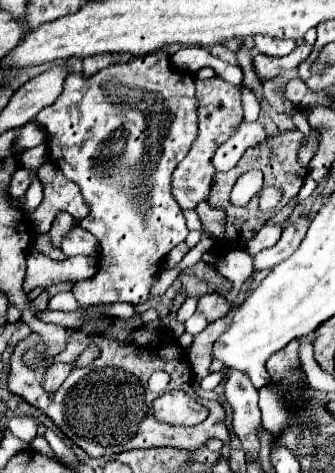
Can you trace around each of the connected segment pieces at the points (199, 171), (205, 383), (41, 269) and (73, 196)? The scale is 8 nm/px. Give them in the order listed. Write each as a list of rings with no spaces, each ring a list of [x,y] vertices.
[[[195,77],[195,87],[197,87],[197,103],[199,103],[199,135],[193,141],[191,151],[187,157],[179,163],[179,167],[173,173],[173,195],[181,209],[195,209],[201,201],[207,201],[213,177],[215,177],[215,167],[211,163],[211,157],[215,149],[225,143],[239,127],[243,121],[243,105],[241,105],[241,89],[225,83],[219,77],[211,79],[197,79]]]
[[[219,371],[219,373],[211,373],[211,375],[207,375],[203,381],[201,381],[201,389],[205,389],[205,391],[213,391],[219,383],[223,383],[223,371]]]
[[[31,251],[27,257],[27,273],[23,281],[23,293],[29,293],[35,287],[49,287],[61,281],[85,281],[97,273],[95,257],[69,257],[65,261],[53,261],[37,251]]]
[[[43,163],[37,169],[39,181],[43,185],[43,201],[41,205],[29,215],[33,227],[39,233],[47,233],[55,215],[59,211],[67,211],[73,215],[73,219],[81,221],[89,215],[89,205],[85,205],[85,199],[81,197],[77,185],[69,181],[61,169],[53,163]]]

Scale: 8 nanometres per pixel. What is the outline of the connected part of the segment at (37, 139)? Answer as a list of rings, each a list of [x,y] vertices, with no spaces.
[[[31,121],[31,123],[27,123],[27,125],[23,125],[23,127],[19,129],[17,149],[29,151],[29,149],[33,149],[33,147],[45,143],[45,139],[47,139],[47,137],[45,137],[45,131],[43,131],[41,127],[37,127],[37,125]]]

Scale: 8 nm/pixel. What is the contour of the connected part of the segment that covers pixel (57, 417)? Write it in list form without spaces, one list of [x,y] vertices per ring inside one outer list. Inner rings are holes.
[[[109,317],[101,325],[85,323],[81,327],[71,329],[69,345],[63,353],[59,353],[53,359],[43,359],[43,341],[37,333],[27,337],[25,341],[17,343],[11,361],[9,361],[9,389],[11,393],[23,397],[27,403],[41,409],[47,417],[53,419],[53,423],[71,439],[75,441],[89,457],[103,457],[103,455],[115,455],[129,449],[147,449],[147,447],[177,447],[185,451],[193,451],[203,447],[209,439],[219,439],[223,443],[229,443],[229,429],[213,429],[217,423],[225,423],[225,409],[217,401],[205,401],[197,397],[197,393],[191,387],[193,371],[189,361],[185,359],[185,351],[175,345],[165,331],[147,333],[143,329],[127,331],[125,319]],[[97,343],[101,349],[99,359],[95,359],[89,367],[73,367],[65,383],[53,393],[45,393],[41,387],[41,379],[51,363],[73,363],[79,353],[89,345]],[[27,349],[37,349],[41,363],[37,367],[29,367],[23,361],[23,353]],[[163,369],[171,375],[169,391],[181,389],[189,393],[193,399],[199,399],[201,405],[209,409],[209,417],[197,425],[197,427],[177,427],[155,421],[151,413],[151,403],[155,399],[155,393],[147,389],[147,379],[153,371]]]

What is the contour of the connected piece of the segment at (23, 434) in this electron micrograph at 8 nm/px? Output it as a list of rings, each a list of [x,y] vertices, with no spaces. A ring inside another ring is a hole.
[[[13,417],[13,419],[9,419],[9,429],[17,439],[27,441],[27,443],[31,443],[33,437],[37,435],[37,423],[33,419],[29,419],[29,417]]]

